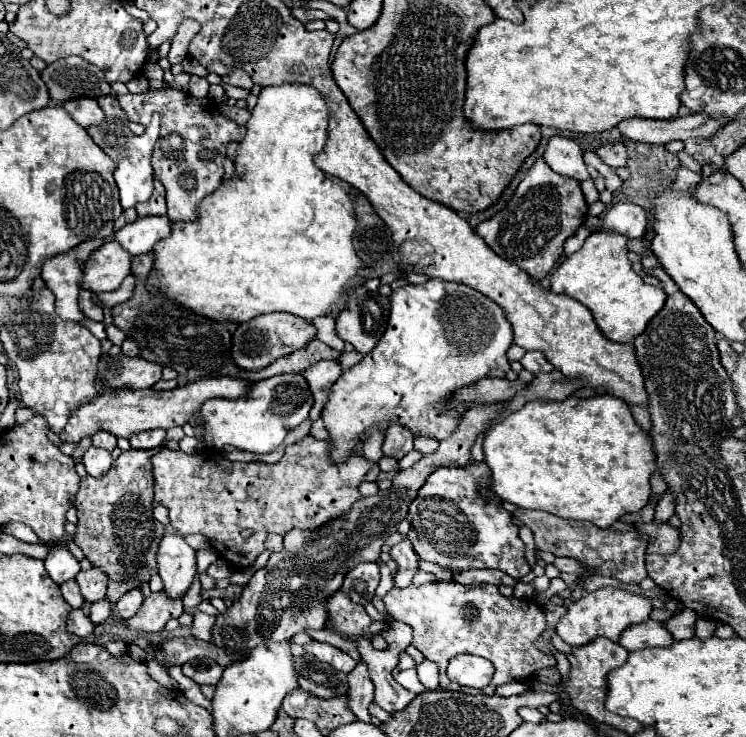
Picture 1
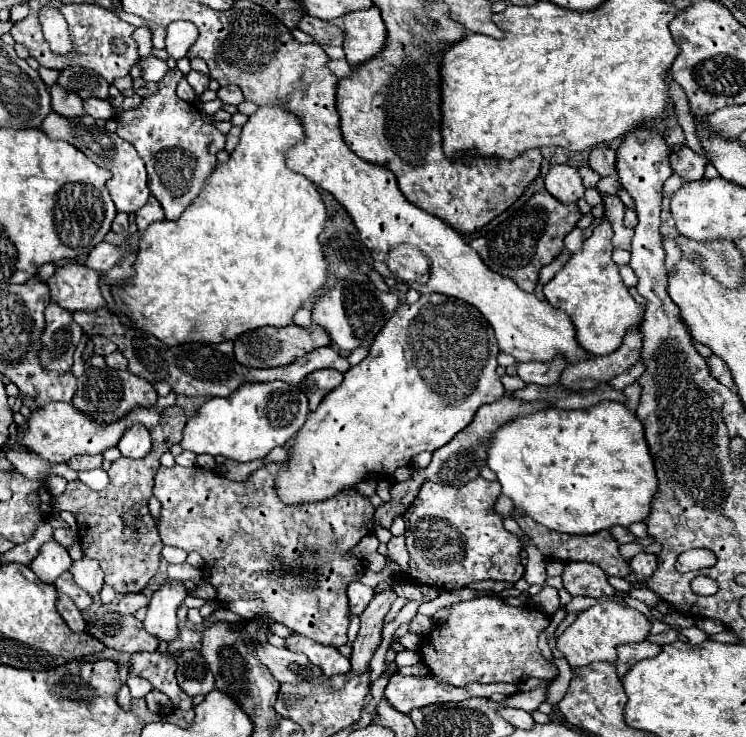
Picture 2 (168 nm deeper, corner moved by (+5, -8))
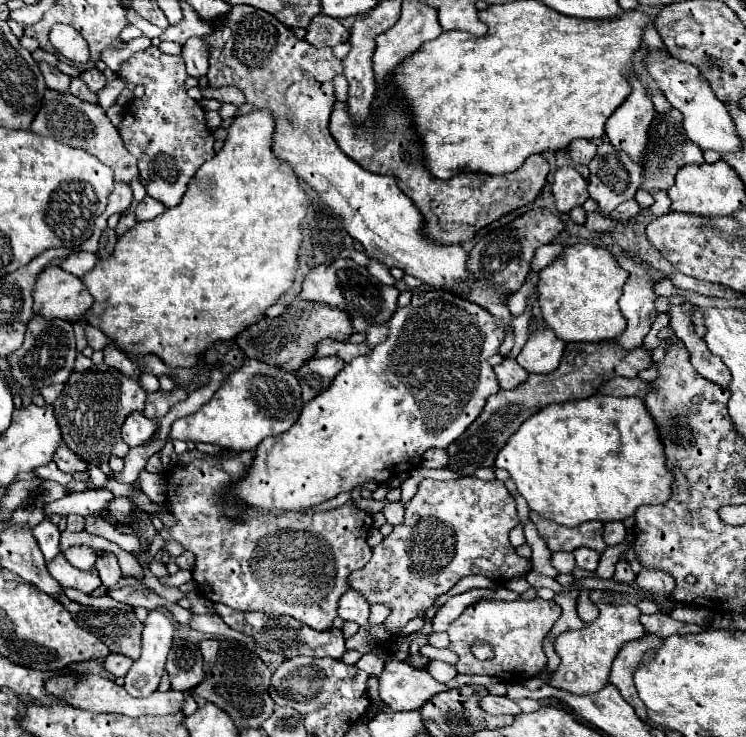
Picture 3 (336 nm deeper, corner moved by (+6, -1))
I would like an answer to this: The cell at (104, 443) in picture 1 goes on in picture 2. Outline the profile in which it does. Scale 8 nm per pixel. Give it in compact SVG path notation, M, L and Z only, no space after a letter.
M97 454L97 456L75 456L73 460L69 460L69 468L73 468L75 472L81 472L81 470L91 470L95 466L101 466L103 462L103 456Z

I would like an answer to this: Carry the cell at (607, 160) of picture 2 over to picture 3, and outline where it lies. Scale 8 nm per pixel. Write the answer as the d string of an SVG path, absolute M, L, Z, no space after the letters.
M576 139L574 143L570 143L572 159L576 163L582 163L582 165L588 165L594 159L596 151L598 151L598 147L592 141L588 141L588 139Z

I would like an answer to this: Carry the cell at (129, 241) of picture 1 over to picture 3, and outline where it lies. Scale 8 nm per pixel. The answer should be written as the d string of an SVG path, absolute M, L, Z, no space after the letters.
M80 251L80 253L74 253L70 255L66 261L60 263L62 269L66 269L68 273L74 273L78 277L86 275L94 265L98 263L98 255L96 253L88 253L88 251Z

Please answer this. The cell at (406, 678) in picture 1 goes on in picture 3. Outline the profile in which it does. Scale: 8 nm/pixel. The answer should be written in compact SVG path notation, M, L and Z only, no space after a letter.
M390 659L378 677L380 699L392 711L416 711L430 697L450 689L446 683L436 681L428 671L418 671L412 665Z

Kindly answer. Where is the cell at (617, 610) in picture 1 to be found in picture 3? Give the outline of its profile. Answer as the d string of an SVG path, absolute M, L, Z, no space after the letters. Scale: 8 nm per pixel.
M592 601L592 603L598 608L600 607L598 619L586 623L582 629L564 631L556 637L554 647L562 659L562 663L560 663L558 671L548 679L548 685L566 689L566 691L572 691L578 695L594 693L608 683L610 665L616 659L618 649L626 641L644 637L644 627L640 623L642 611L636 605L628 605L628 603L626 605L601 605L603 602L596 601Z

